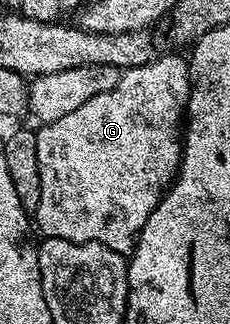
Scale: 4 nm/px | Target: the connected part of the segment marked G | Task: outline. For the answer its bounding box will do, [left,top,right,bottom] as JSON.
[33,56,191,255]

